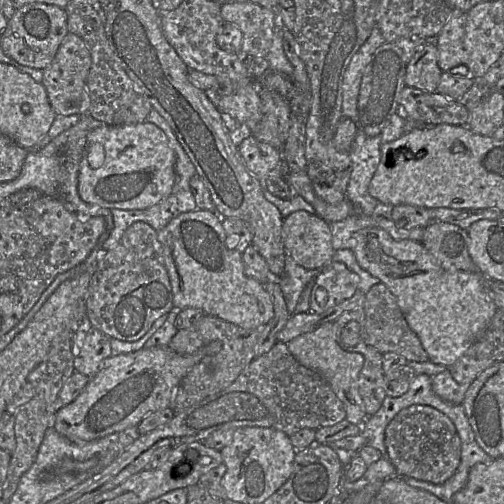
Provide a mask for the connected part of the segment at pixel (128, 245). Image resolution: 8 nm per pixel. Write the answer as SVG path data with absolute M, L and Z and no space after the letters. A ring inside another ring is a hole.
M143 222L133 223L118 244L98 262L86 296L87 322L103 334L123 341L134 342L142 338L153 323L173 309L173 295L166 268L163 265L162 247L157 231Z

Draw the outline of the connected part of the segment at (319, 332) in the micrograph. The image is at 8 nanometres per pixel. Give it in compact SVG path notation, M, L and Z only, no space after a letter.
M328 322L287 343L293 357L303 366L322 375L330 384L346 409L346 419L353 424L365 425L368 419L363 399L359 392L358 379L364 366L365 357L361 353L348 352L342 346L341 336L336 333L336 322Z

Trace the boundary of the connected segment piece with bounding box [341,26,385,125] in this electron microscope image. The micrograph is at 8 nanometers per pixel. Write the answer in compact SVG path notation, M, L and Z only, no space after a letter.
M375 26L370 36L352 57L342 81L342 117L359 124L358 96L364 70L376 49L385 43L379 28Z

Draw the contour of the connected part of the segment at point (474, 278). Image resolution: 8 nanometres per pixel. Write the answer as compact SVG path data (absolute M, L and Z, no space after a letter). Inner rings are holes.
M382 228L362 229L356 233L356 240L353 251L358 263L396 296L430 362L452 366L484 334L497 306L483 287L481 273L448 271L421 242L397 240Z

